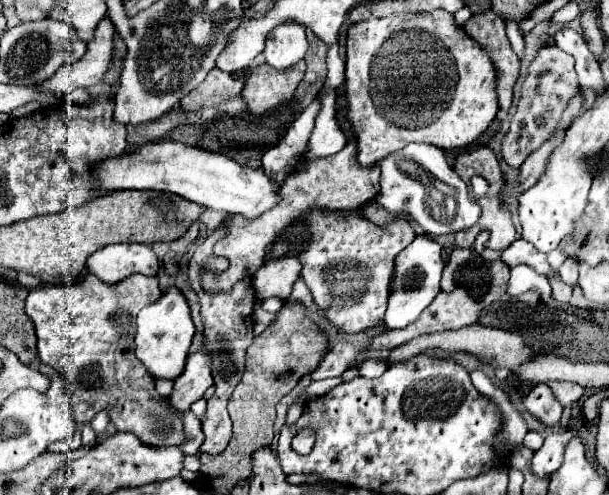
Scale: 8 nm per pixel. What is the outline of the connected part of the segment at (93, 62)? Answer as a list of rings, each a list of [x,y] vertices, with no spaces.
[[[109,17],[101,19],[97,25],[95,39],[87,45],[85,57],[81,57],[77,63],[69,63],[61,67],[53,77],[41,83],[45,91],[53,93],[71,93],[77,87],[91,87],[99,81],[103,81],[103,75],[111,69],[113,61],[113,37],[115,27]]]

